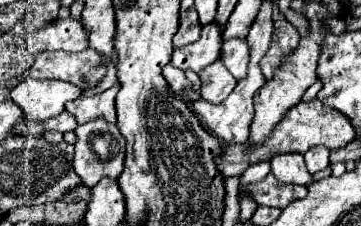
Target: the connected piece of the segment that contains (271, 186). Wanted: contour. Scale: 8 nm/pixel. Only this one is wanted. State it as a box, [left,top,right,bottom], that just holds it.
[240,174,308,210]

